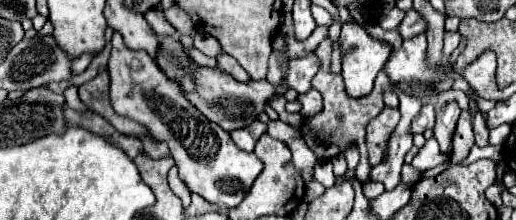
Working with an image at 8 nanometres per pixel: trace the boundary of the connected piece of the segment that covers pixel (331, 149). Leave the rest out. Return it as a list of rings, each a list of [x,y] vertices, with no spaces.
[[[327,38],[325,42],[321,42],[319,48],[315,50],[317,56],[319,56],[319,60],[321,60],[321,70],[319,70],[317,76],[313,78],[313,88],[317,88],[317,90],[323,94],[323,102],[325,102],[323,112],[317,114],[317,116],[313,116],[313,118],[305,118],[303,124],[301,124],[301,128],[299,128],[303,138],[307,138],[309,132],[315,132],[317,140],[323,144],[323,148],[313,148],[313,152],[317,154],[319,160],[331,160],[331,158],[339,156],[341,152],[347,150],[347,144],[349,144],[349,142],[355,142],[355,144],[359,146],[359,150],[367,148],[367,146],[365,146],[365,126],[367,126],[367,122],[373,120],[373,118],[381,112],[381,108],[385,106],[385,104],[383,104],[383,92],[385,92],[385,90],[393,90],[393,88],[391,88],[391,82],[389,82],[389,78],[387,78],[387,74],[385,74],[385,72],[379,72],[371,94],[367,94],[367,96],[363,96],[363,98],[359,98],[359,100],[351,100],[351,98],[347,96],[347,92],[345,92],[343,78],[341,78],[339,74],[337,74],[337,76],[331,74],[331,50],[333,50],[333,48],[331,48],[331,40],[329,40],[329,38]]]

